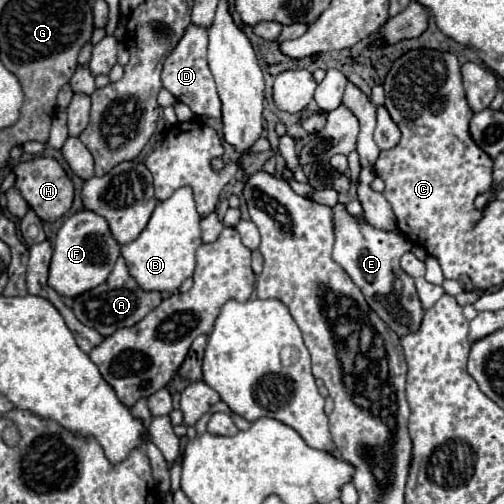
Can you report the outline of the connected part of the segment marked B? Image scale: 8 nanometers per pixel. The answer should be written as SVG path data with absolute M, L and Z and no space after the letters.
M190 186L178 188L168 200L158 202L142 234L130 244L122 246L126 266L130 268L130 274L138 280L138 284L142 284L142 288L158 292L176 292L178 286L194 274L194 256L196 250L202 246L200 220L202 218L196 210Z

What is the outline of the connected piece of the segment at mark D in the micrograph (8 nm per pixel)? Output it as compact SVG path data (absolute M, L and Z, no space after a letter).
M190 26L174 52L166 58L164 70L162 70L162 84L168 92L176 96L178 102L186 104L196 116L208 116L214 120L220 120L220 96L214 86L214 78L210 74L208 62L206 62L206 48L208 48L208 28Z

